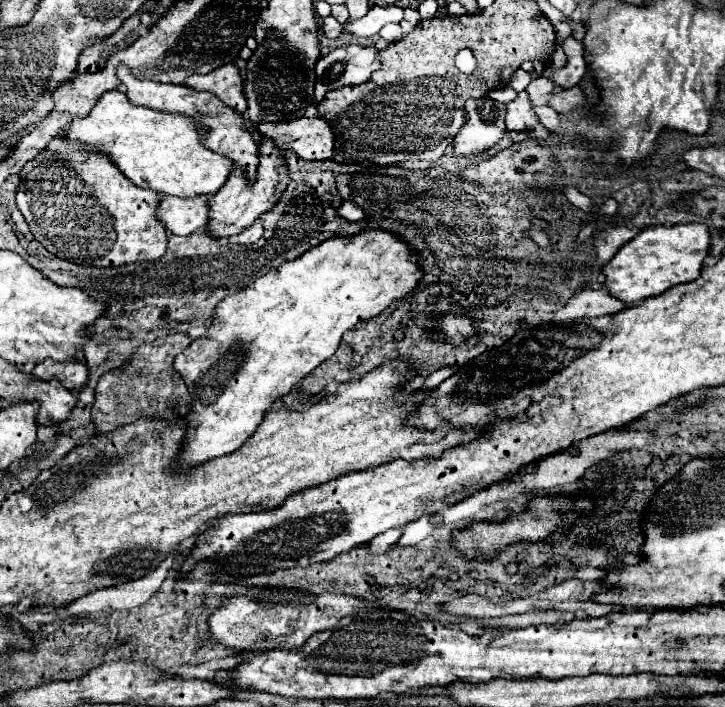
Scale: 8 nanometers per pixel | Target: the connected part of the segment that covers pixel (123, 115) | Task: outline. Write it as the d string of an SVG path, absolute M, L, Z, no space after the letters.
M120 90L102 94L88 116L70 122L64 128L64 140L76 144L80 152L108 156L136 186L178 198L216 194L232 170L230 158L204 150L194 118L132 106Z

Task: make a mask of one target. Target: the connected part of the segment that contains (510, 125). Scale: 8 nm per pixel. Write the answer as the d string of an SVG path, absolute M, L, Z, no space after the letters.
M520 92L516 100L506 104L506 128L510 132L522 132L538 122L536 114L532 112L532 104L528 102L528 94Z

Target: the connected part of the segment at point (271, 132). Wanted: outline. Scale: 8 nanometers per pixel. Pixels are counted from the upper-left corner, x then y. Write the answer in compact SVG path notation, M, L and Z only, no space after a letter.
M294 118L286 122L260 122L258 134L270 138L278 150L290 150L304 160L332 158L334 134L324 118Z

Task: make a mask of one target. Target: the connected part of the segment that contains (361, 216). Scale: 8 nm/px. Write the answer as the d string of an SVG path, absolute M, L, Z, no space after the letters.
M342 202L342 206L340 206L338 214L340 214L342 218L350 220L350 222L366 220L366 214L364 214L364 210L362 210L358 204L354 204L354 202Z

